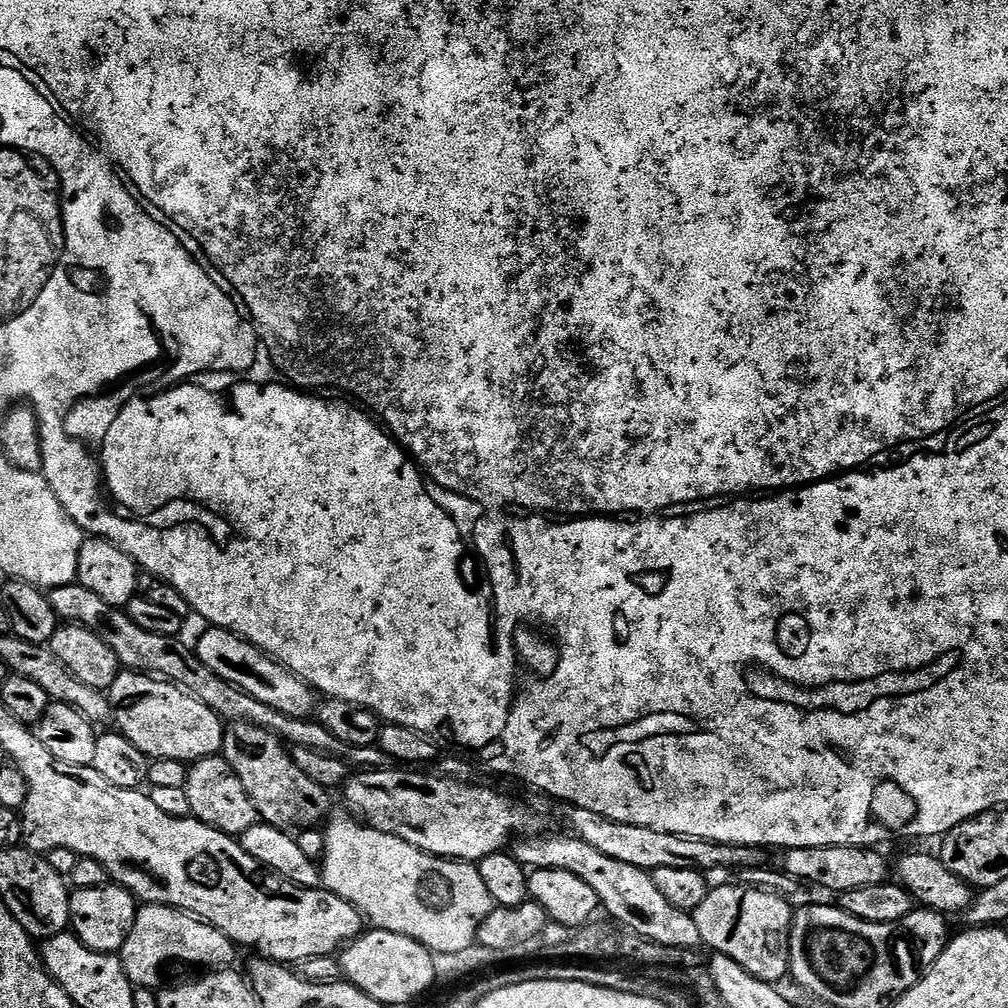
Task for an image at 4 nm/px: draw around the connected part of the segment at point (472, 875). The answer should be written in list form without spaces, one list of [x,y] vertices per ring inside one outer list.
[[[355,815],[335,816],[323,829],[326,850],[322,861],[322,884],[327,891],[355,906],[373,929],[404,936],[433,954],[455,954],[476,944],[476,892],[480,869],[475,863],[431,856],[394,834],[386,834],[367,822],[361,822]]]

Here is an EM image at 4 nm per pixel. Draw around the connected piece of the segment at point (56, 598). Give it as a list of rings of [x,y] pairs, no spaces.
[[[79,582],[51,589],[48,592],[48,601],[50,606],[54,606],[56,615],[61,621],[81,624],[103,636],[104,641],[114,650],[114,654],[118,654],[120,663],[125,669],[171,680],[173,684],[180,685],[185,692],[197,696],[203,704],[210,706],[210,710],[217,712],[225,721],[249,720],[252,724],[261,724],[297,748],[327,750],[333,754],[345,751],[345,744],[315,719],[287,716],[258,702],[241,688],[226,682],[226,678],[218,678],[218,674],[214,674],[214,670],[210,670],[210,666],[206,666],[206,662],[198,658],[195,647],[188,645],[187,648],[182,642],[183,639],[174,636],[163,636],[151,633],[150,630],[142,630],[142,626],[131,620],[124,608],[115,608],[110,606],[110,602],[102,602],[102,598],[94,590],[86,590],[86,586],[82,586]]]

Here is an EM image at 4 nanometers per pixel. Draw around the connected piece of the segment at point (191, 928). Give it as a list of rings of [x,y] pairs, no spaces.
[[[145,903],[137,911],[134,926],[126,938],[123,950],[118,955],[132,985],[136,988],[156,990],[161,987],[160,971],[163,970],[164,964],[170,963],[171,960],[181,960],[184,964],[201,964],[204,970],[228,970],[235,965],[232,963],[236,960],[236,952],[238,952],[238,945],[226,934],[222,934],[222,930],[209,924],[207,920],[202,920],[200,917],[192,915],[191,912],[170,908],[166,904]]]

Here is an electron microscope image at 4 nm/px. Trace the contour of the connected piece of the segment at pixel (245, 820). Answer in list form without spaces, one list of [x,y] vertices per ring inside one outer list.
[[[223,755],[208,756],[197,760],[188,769],[188,780],[184,783],[186,798],[190,798],[190,810],[195,819],[227,836],[238,838],[250,826],[258,823],[256,803],[250,798],[242,778]]]

